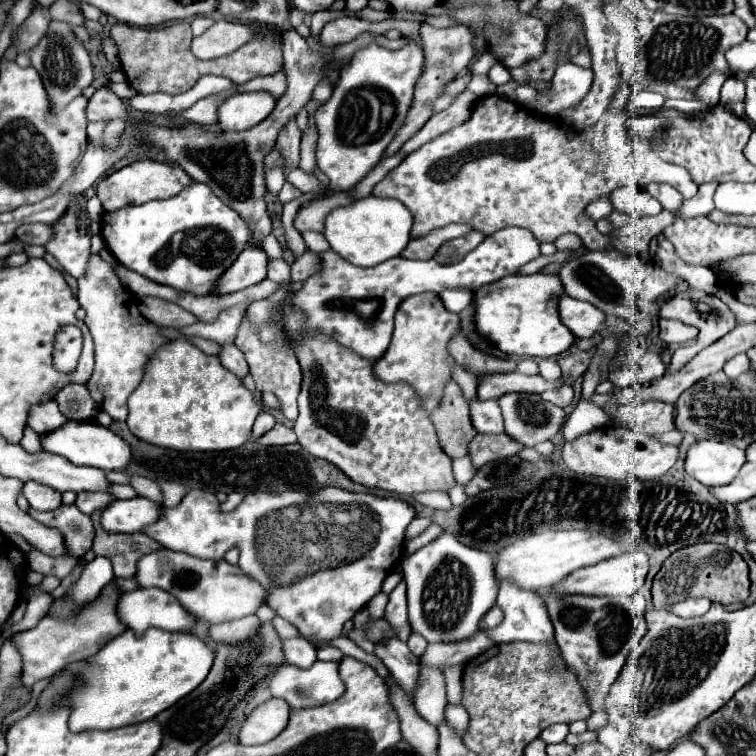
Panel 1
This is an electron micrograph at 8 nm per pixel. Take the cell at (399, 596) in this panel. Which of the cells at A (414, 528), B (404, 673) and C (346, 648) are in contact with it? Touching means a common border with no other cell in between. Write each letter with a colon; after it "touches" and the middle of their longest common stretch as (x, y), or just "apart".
A: apart
B: touches (400, 638)
C: apart

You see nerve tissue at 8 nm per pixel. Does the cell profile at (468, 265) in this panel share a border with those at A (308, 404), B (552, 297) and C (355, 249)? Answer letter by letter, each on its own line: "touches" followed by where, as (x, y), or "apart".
A: touches (328, 334)
B: touches (495, 281)
C: touches (361, 266)

